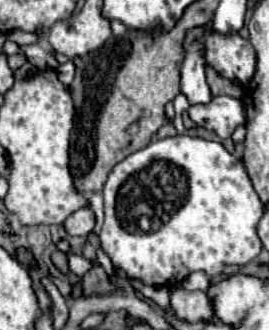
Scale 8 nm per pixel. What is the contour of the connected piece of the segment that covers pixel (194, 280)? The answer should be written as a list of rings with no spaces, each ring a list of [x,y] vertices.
[[[194,272],[194,274],[190,274],[184,282],[182,282],[182,286],[186,288],[186,286],[200,286],[198,290],[206,290],[208,286],[210,286],[210,278],[204,274],[204,272]]]

